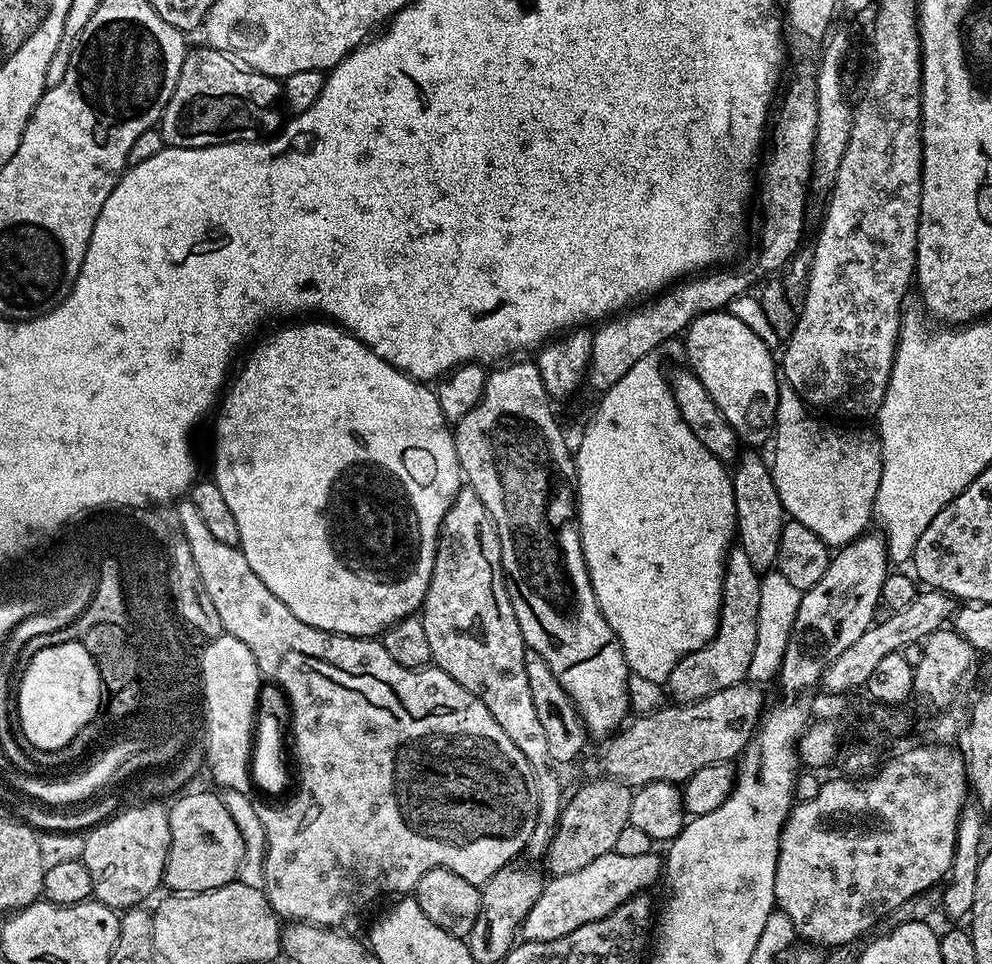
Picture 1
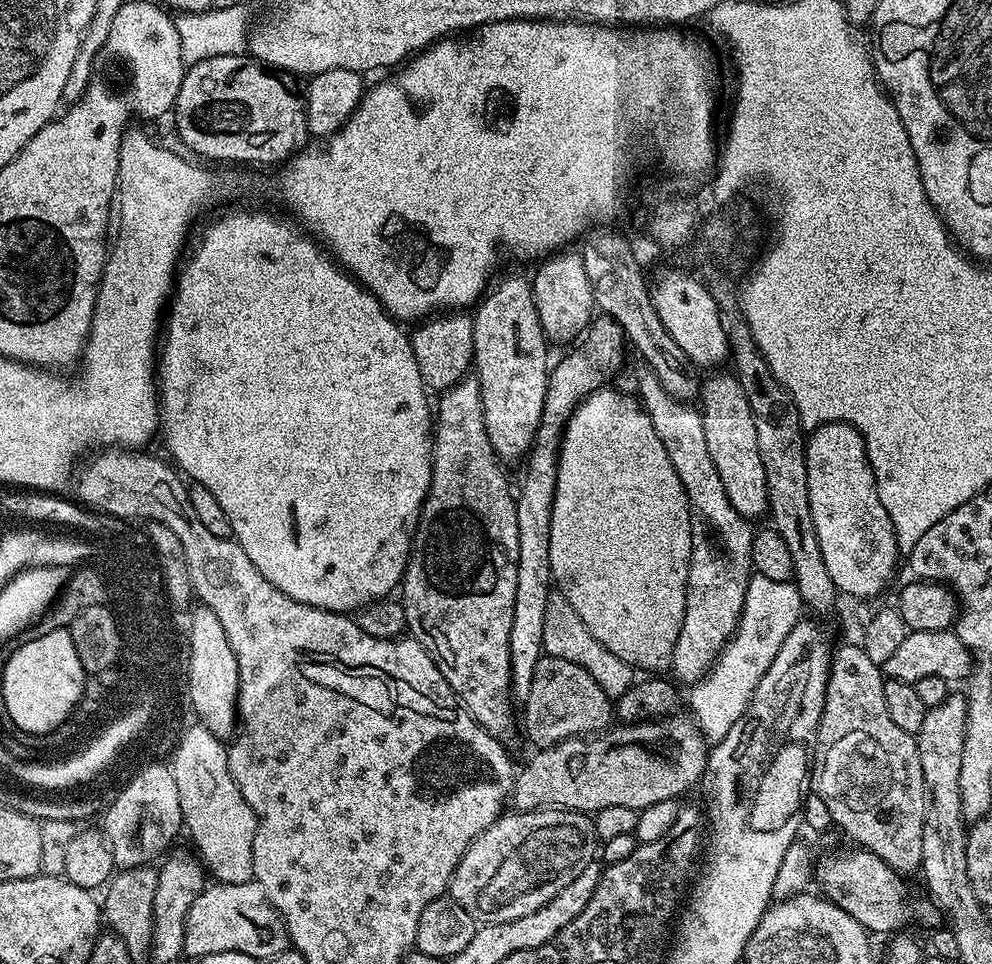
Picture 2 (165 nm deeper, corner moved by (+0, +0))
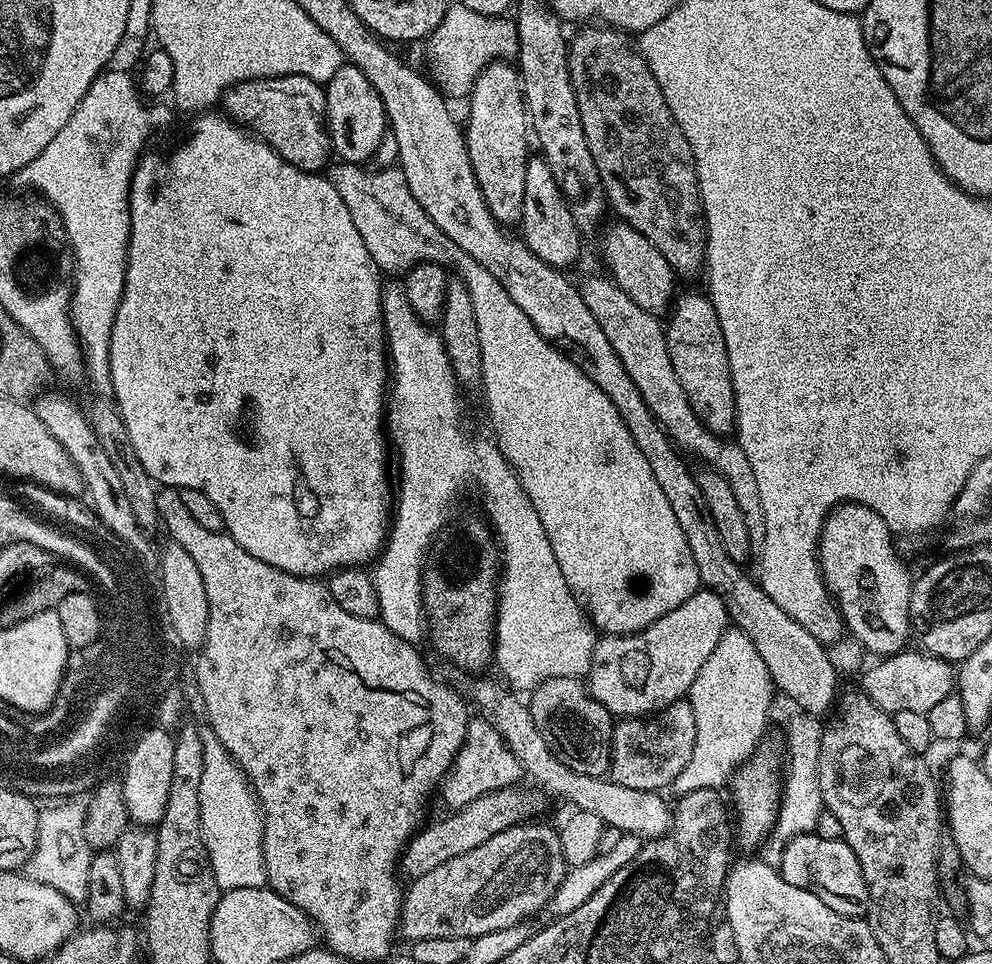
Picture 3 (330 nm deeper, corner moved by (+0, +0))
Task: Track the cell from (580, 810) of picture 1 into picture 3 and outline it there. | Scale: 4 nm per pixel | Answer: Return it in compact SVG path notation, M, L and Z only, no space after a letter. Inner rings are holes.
M532 823L516 824L513 828L502 830L487 842L482 842L482 846L474 846L474 850L466 850L466 854L450 858L450 862L442 862L442 866L434 866L430 874L415 877L402 896L399 935L403 939L405 936L408 942L426 938L475 938L494 930L506 930L528 918L524 916L531 912L539 908L541 911L554 890L558 890L570 865L562 854L559 831L548 824Z

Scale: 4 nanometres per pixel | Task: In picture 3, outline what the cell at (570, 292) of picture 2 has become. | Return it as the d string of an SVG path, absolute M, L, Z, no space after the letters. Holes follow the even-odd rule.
M542 158L529 159L526 166L526 198L520 224L524 228L522 239L528 249L552 268L568 270L579 258L582 239L580 227L570 214L568 200L562 194L556 173L550 170L550 166Z

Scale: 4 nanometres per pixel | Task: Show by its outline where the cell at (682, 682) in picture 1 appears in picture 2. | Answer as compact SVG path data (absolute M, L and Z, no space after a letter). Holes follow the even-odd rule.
M650 370L640 376L638 399L644 406L658 438L666 446L666 454L678 474L688 496L688 507L697 517L708 523L710 531L720 543L720 552L708 536L697 535L692 541L692 557L688 567L686 582L686 602L684 619L680 621L680 633L672 651L670 669L685 686L697 684L707 676L728 639L736 632L743 614L744 595L752 567L753 525L734 506L726 496L726 486L718 478L714 458L706 447L706 430L702 430L702 418L691 403L674 398L666 386Z

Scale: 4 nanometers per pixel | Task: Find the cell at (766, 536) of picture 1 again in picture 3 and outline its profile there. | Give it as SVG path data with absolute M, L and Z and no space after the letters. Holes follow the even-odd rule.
M703 291L683 292L675 299L666 320L664 337L670 354L670 366L674 366L678 382L682 382L682 390L686 390L686 398L694 414L698 414L698 418L715 436L727 437L736 426L736 403L722 326L711 299Z

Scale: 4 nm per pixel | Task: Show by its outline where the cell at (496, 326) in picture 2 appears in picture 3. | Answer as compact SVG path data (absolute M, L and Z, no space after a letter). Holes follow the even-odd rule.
M497 62L488 64L480 72L480 77L474 82L468 103L468 124L464 128L464 141L468 147L468 157L474 170L474 178L478 178L478 186L482 190L482 198L486 198L486 206L490 214L501 226L520 224L526 198L526 166L530 159L528 140L530 144L530 121L528 109L524 107L524 86L519 71L511 68L511 63Z

